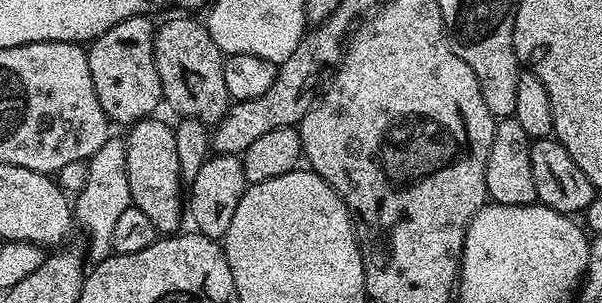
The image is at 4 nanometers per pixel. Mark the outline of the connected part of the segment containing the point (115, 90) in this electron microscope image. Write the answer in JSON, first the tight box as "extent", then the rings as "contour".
{"extent":[87,16,163,126],"contour":[[[145,16],[125,18],[125,22],[117,22],[117,26],[90,41],[87,48],[89,74],[93,74],[97,102],[101,102],[101,110],[105,110],[108,121],[115,123],[116,120],[122,126],[148,119],[154,113],[151,111],[163,100],[161,78],[157,78],[153,58],[156,25],[151,22]]]}

